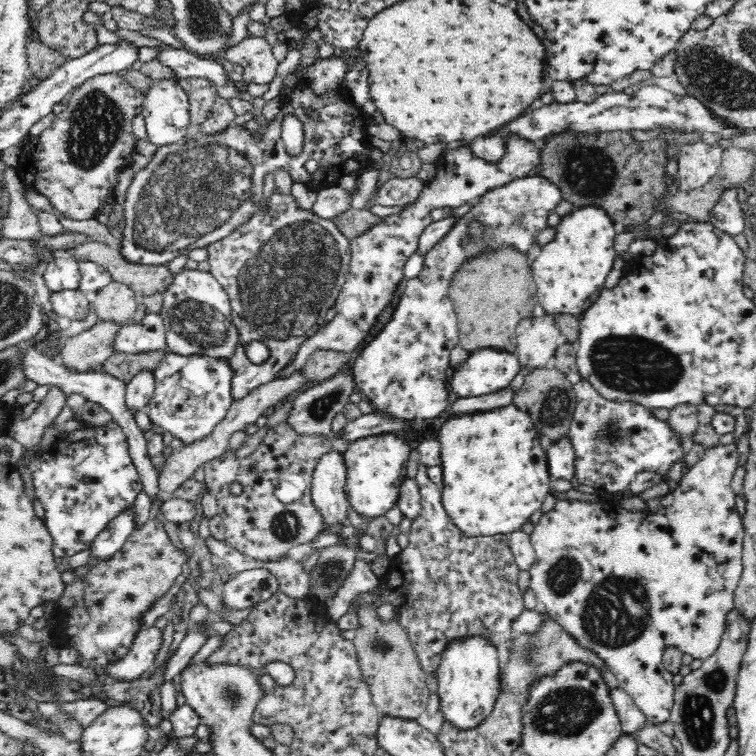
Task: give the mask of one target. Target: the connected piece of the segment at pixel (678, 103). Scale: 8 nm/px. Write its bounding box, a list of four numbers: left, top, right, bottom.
[469,82,740,164]

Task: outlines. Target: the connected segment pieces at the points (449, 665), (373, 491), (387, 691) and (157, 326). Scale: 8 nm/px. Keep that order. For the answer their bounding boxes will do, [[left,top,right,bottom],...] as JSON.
[[437,639,502,731],[342,433,410,519],[353,607,430,720],[116,312,170,356]]

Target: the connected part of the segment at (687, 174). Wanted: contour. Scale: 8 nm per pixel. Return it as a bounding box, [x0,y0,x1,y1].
[678,141,722,193]

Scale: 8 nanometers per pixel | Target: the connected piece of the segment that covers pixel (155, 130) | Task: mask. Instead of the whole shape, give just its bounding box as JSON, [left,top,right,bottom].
[142,79,190,146]

